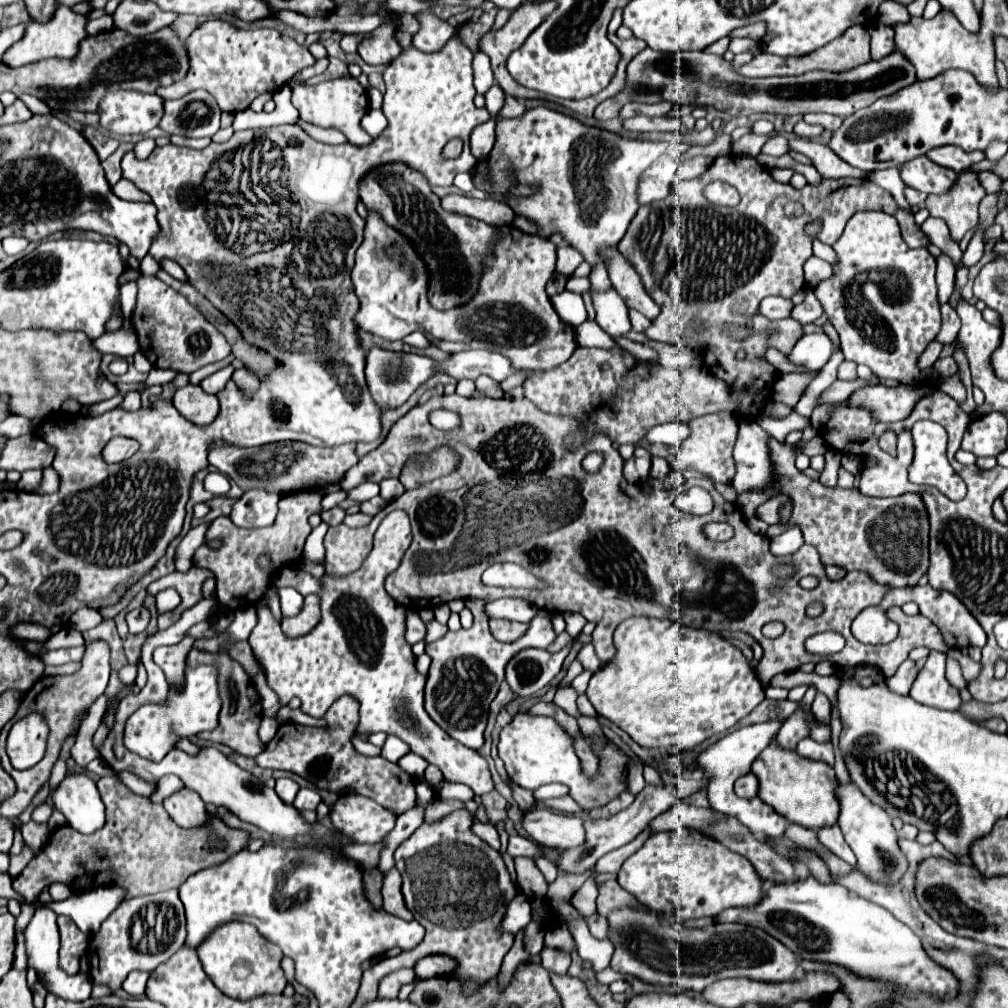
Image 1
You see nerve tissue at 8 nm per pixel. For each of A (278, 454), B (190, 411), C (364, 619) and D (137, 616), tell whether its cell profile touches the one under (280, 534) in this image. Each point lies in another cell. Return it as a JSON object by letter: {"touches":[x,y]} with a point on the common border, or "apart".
{"A":{"touches":[300,490]},"B":"apart","C":{"touches":[279,569]},"D":"apart"}

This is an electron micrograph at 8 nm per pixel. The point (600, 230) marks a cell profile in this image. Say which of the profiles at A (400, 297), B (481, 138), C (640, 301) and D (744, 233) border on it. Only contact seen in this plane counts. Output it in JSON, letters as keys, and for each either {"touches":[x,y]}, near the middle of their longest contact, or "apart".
{"A":{"touches":[543,237]},"B":{"touches":[494,139]},"C":{"touches":[607,255]},"D":{"touches":[627,227]}}

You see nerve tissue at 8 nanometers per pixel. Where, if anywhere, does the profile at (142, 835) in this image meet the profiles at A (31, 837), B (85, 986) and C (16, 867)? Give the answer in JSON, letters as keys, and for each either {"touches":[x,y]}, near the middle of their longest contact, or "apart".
{"A":{"touches":[43,844]},"B":{"touches":[29,921]},"C":{"touches":[25,866]}}

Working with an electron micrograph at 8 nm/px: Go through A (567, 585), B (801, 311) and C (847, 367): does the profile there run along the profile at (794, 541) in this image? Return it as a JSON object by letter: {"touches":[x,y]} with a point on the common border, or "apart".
{"A":{"touches":[783,556]},"B":"apart","C":"apart"}

